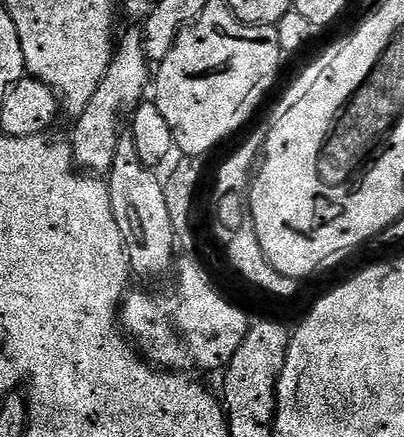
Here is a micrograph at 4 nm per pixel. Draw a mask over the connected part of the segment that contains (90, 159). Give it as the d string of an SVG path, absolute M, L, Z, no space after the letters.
M139 28L132 29L125 35L124 39L119 40L118 46L112 55L112 62L106 71L106 75L102 79L102 83L98 83L98 91L94 91L93 98L86 105L86 111L82 111L82 115L75 118L72 129L72 137L70 136L70 144L72 147L72 159L83 172L89 175L106 175L114 167L114 150L118 147L118 139L122 132L120 120L125 120L126 115L131 114L132 110L145 100L147 91L150 89L150 82L154 77L154 69L148 60L146 51L144 50L144 34Z

